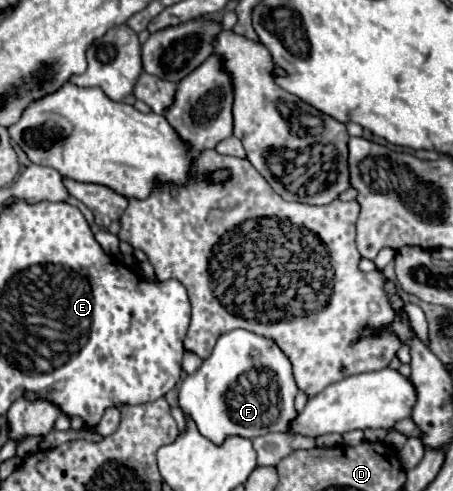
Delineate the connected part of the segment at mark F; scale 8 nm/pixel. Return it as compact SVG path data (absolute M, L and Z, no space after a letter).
M232 330L222 334L212 354L202 362L202 366L194 374L182 380L178 388L178 406L186 416L194 420L202 436L210 438L210 442L220 446L230 436L242 436L252 440L256 436L264 436L270 432L288 430L288 422L296 416L296 408L294 408L296 392L298 386L292 376L292 364L272 340L248 330Z

